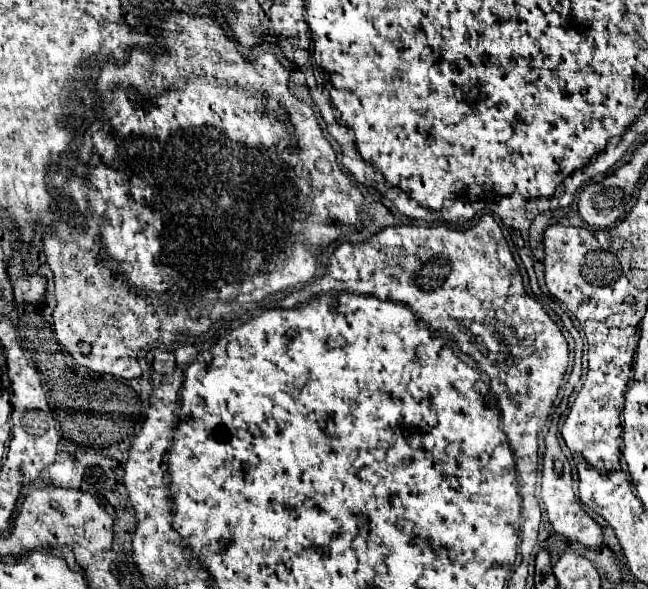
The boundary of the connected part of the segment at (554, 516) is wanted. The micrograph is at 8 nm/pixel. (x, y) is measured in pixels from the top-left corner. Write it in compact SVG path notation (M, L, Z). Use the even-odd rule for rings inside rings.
M548 432L546 434L546 450L544 450L544 462L542 462L542 492L540 492L540 500L546 508L548 520L552 524L552 528L572 540L572 542L580 542L590 550L600 550L604 544L602 538L602 526L598 522L594 522L582 508L582 504L578 502L574 488L572 488L572 472L570 472L570 464L568 458L564 456L558 440L556 440L556 432Z

